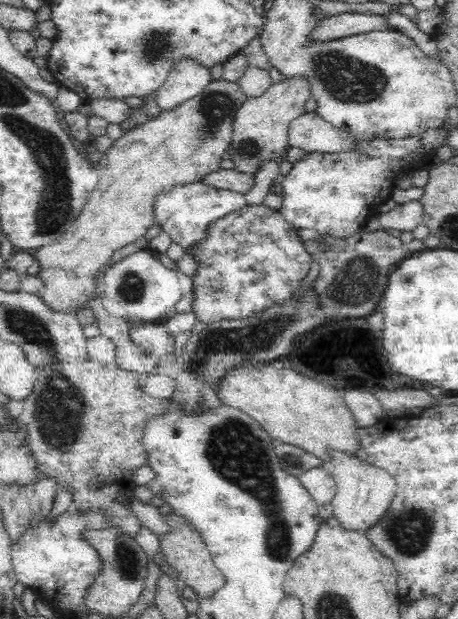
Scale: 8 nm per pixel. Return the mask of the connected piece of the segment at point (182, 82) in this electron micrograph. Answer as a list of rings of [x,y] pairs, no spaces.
[[[180,58],[154,96],[161,111],[167,111],[201,93],[209,82],[211,71],[207,66],[194,58]]]

